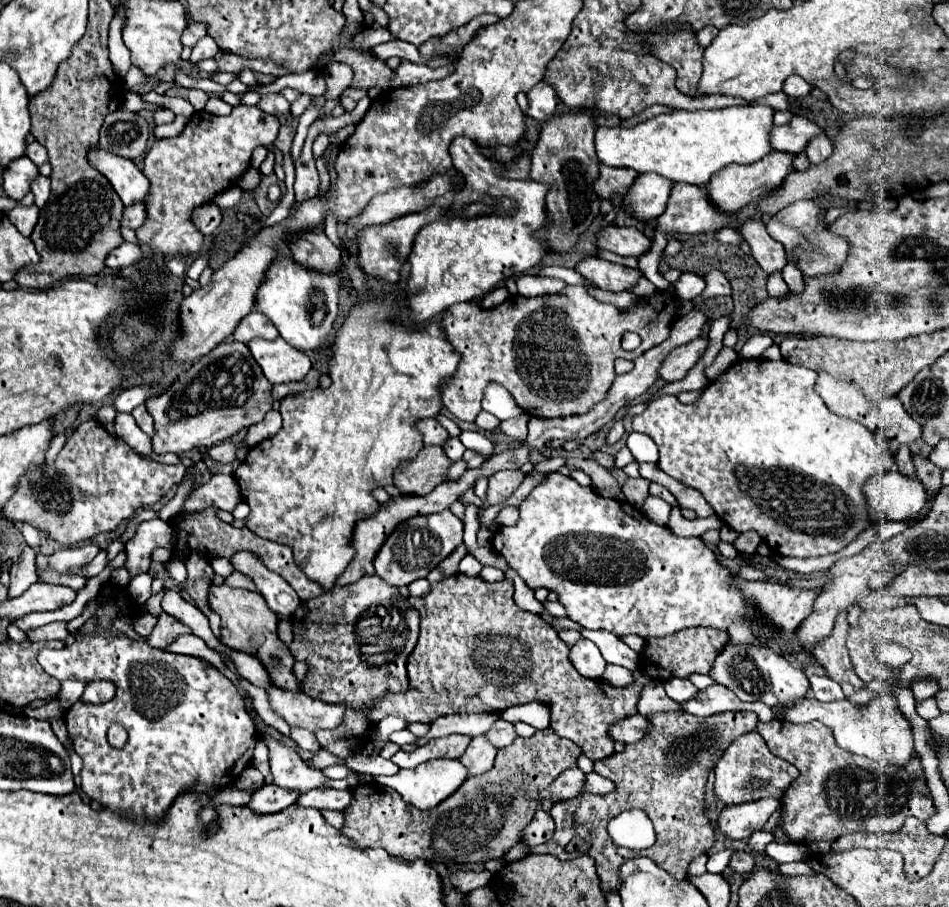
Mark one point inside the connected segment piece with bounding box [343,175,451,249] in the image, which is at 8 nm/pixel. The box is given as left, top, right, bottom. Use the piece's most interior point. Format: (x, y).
(403, 200)

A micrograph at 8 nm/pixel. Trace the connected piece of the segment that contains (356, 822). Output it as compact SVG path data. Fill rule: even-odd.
M551 727L537 729L533 737L517 737L509 747L499 749L491 771L479 777L467 777L455 795L449 795L443 803L439 803L439 807L433 807L431 811L419 811L411 807L391 787L379 783L367 783L363 787L357 785L353 789L355 803L351 803L351 807L345 811L345 825L341 833L353 839L359 847L381 847L389 855L401 857L405 861L423 859L427 863L485 863L489 859L503 857L523 839L523 829L535 817L539 793L547 789L549 783L553 783L565 769L577 767L579 755L583 755L581 747L559 737Z

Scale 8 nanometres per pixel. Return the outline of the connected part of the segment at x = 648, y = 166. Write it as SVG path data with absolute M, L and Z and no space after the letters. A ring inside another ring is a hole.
M739 105L739 107L723 107L713 111L685 111L673 109L669 113L661 113L657 117L647 119L635 127L597 127L595 131L595 147L601 163L611 167L631 167L637 173L657 173L671 181L683 181L693 185L707 185L715 173L731 163L755 163L771 153L771 131L773 131L773 115L775 109L767 105Z

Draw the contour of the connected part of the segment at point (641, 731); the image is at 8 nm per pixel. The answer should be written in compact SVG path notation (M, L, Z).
M637 713L631 719L623 719L623 723L613 727L611 735L615 735L615 741L621 743L637 743L649 733L649 729L651 729L651 721Z

